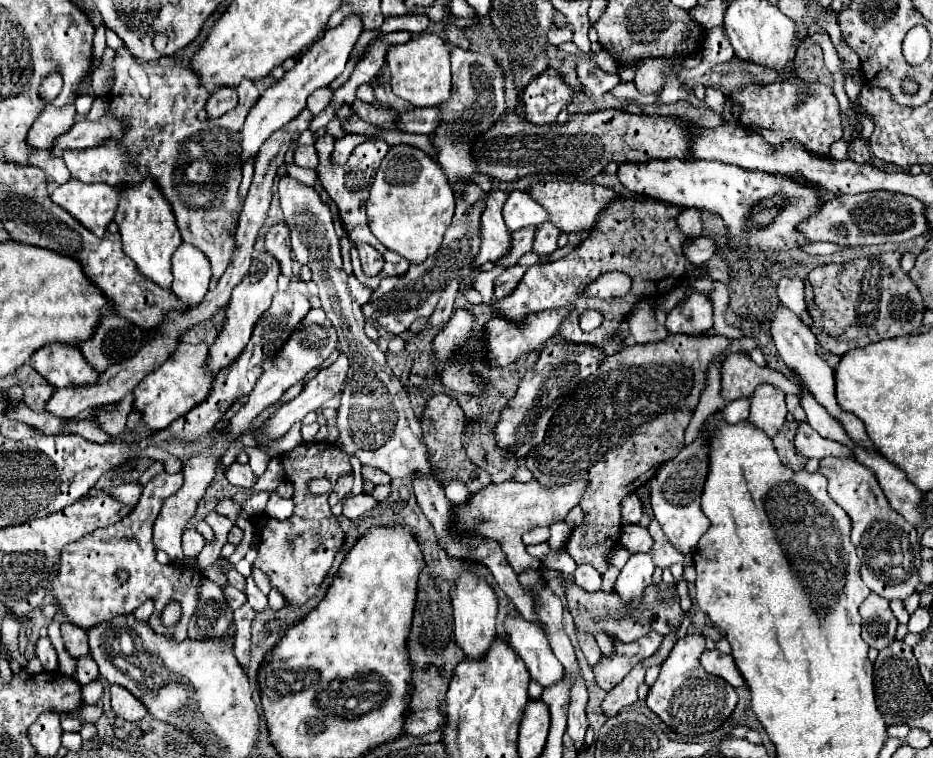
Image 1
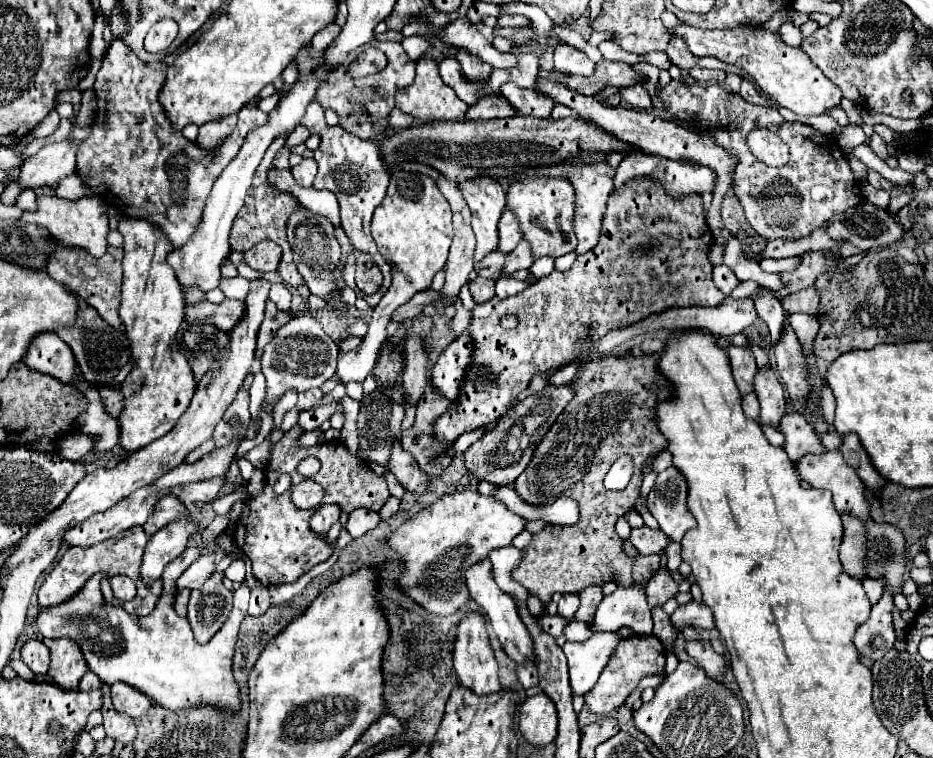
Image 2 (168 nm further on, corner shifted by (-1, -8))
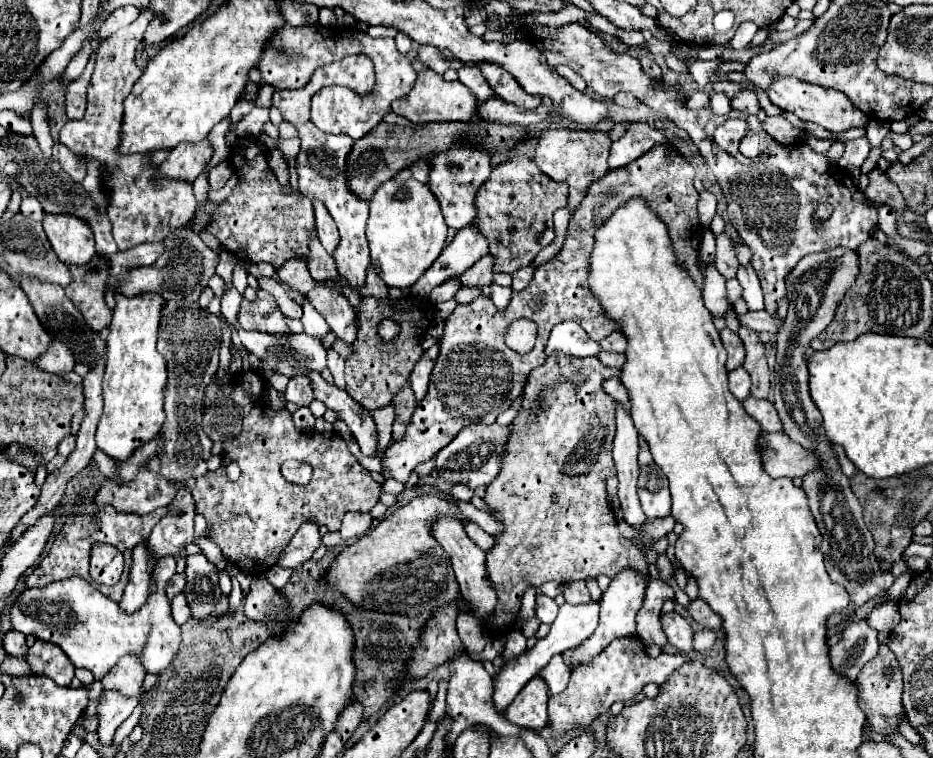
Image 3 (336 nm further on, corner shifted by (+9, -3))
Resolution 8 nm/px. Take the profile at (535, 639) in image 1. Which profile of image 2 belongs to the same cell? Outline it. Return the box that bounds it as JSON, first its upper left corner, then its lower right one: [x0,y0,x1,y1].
[467,559,535,663]

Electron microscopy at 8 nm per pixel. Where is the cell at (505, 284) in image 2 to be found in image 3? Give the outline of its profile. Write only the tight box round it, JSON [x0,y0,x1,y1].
[483,284,513,310]

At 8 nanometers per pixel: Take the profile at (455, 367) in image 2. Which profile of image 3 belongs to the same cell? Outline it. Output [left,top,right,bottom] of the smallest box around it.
[409,344,439,400]

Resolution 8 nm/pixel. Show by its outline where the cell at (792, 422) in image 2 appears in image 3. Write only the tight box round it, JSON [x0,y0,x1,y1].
[743,396,783,432]

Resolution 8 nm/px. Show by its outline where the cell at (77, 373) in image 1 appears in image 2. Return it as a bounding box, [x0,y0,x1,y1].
[23,331,75,383]

